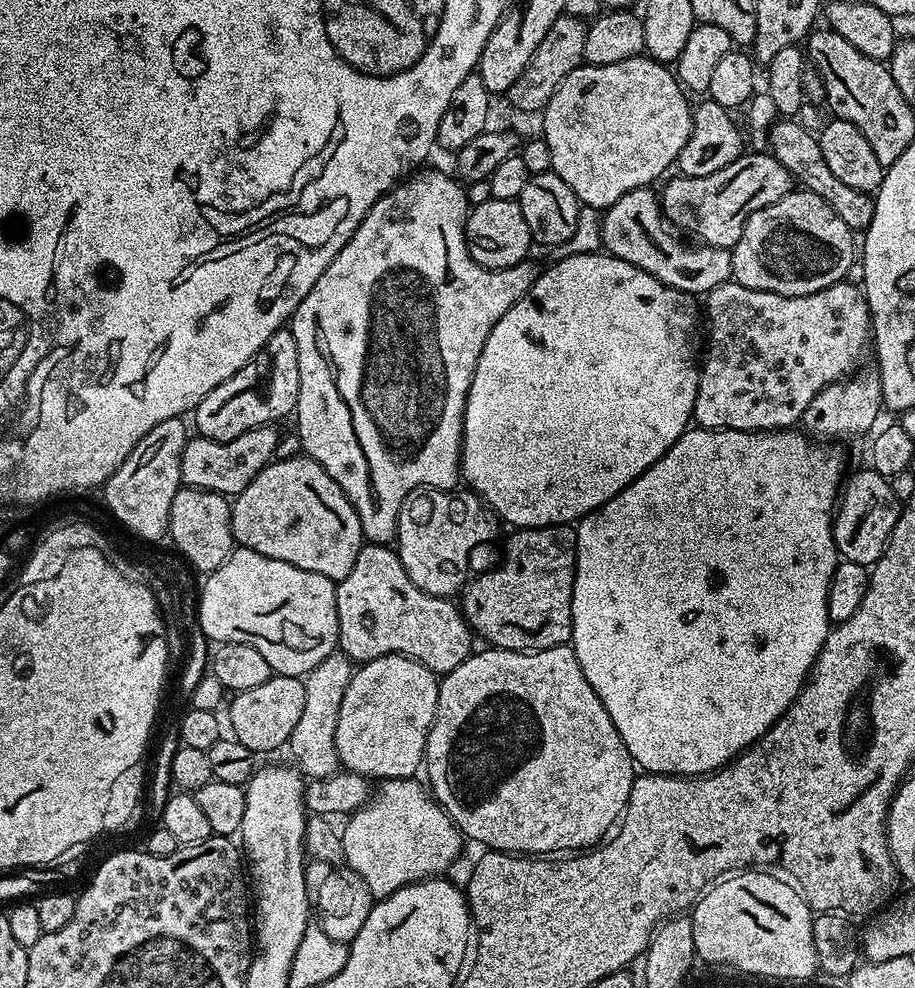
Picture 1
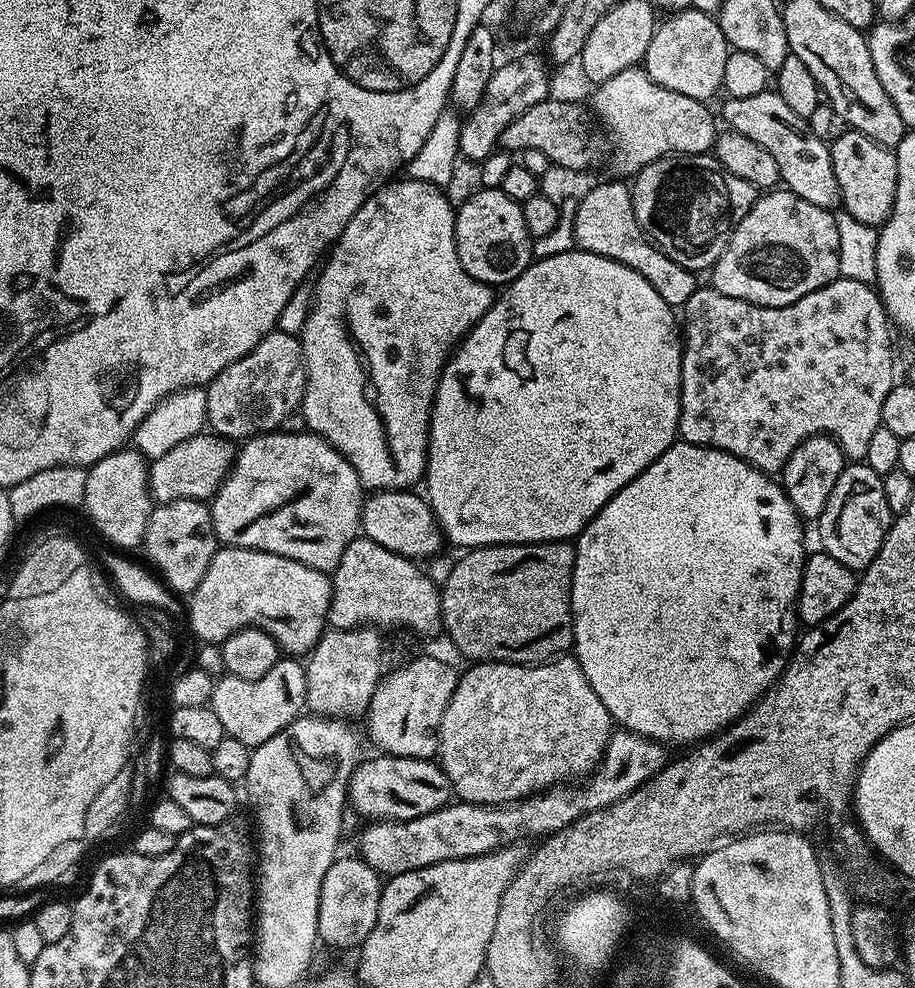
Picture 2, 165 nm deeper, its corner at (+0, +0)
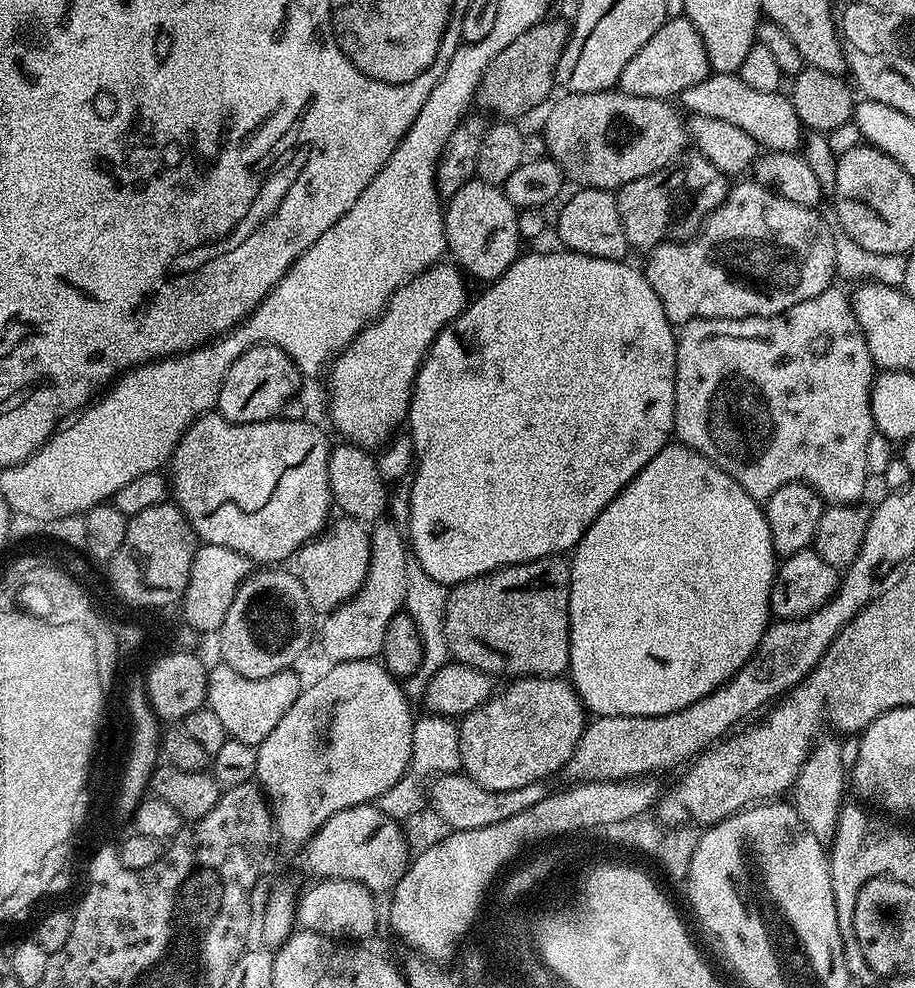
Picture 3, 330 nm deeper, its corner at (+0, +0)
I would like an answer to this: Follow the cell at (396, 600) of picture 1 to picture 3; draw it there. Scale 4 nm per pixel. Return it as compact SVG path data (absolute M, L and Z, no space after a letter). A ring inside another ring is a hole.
M343 514L337 517L320 535L303 544L294 557L294 571L306 590L306 598L310 598L313 613L316 614L333 612L349 598L356 596L370 566L371 538L365 521Z

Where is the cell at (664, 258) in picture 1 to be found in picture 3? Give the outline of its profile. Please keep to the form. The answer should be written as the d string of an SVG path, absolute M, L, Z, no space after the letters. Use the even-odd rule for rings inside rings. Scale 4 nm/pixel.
M581 187L560 208L560 217L554 220L554 232L560 235L565 249L581 252L587 256L597 256L607 260L624 260L630 245L622 218L618 214L616 197L606 188Z

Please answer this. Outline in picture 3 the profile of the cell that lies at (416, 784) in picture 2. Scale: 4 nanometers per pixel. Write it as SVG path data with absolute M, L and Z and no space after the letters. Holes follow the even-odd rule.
M459 771L448 775L439 775L427 785L427 807L438 813L452 830L478 830L482 826L494 826L494 822L506 822L522 810L530 810L542 802L540 792L549 792L550 788L543 780L530 782L518 790L490 790L474 782Z

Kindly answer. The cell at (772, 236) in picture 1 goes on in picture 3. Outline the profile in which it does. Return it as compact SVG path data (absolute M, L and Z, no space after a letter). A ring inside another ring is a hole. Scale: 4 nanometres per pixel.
M748 178L745 184L733 183L728 189L728 197L720 203L720 207L712 209L708 213L708 219L704 221L703 228L690 240L679 242L669 242L659 244L647 253L648 265L643 265L642 271L648 277L650 286L658 294L662 306L666 310L668 319L673 325L679 326L687 320L697 320L698 318L750 318L751 316L777 316L790 306L798 302L806 302L806 298L814 298L822 294L822 290L833 287L837 279L835 264L835 238L830 224L823 220L821 213L816 208L798 206L798 202L790 202L782 198L772 189L757 184L755 179Z

